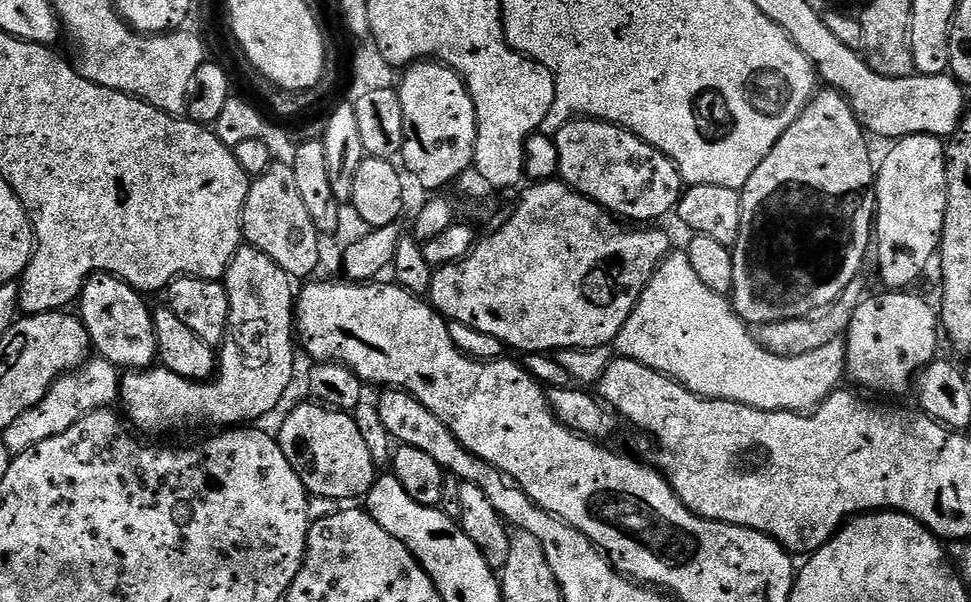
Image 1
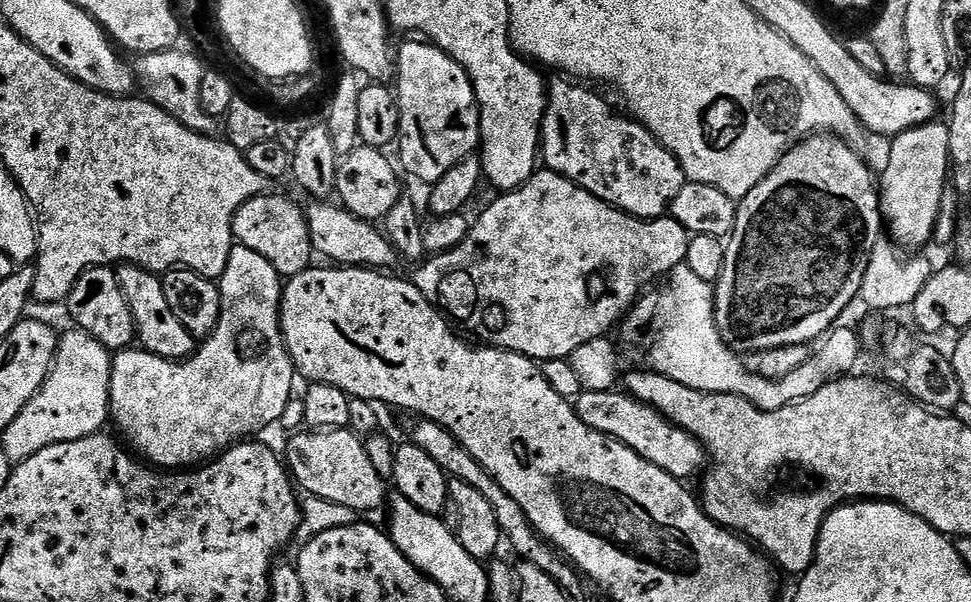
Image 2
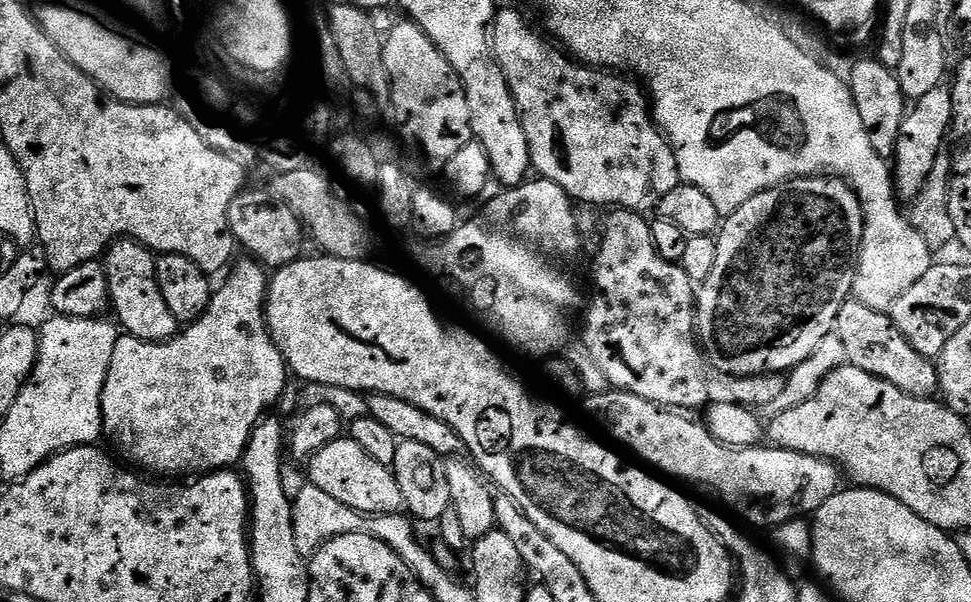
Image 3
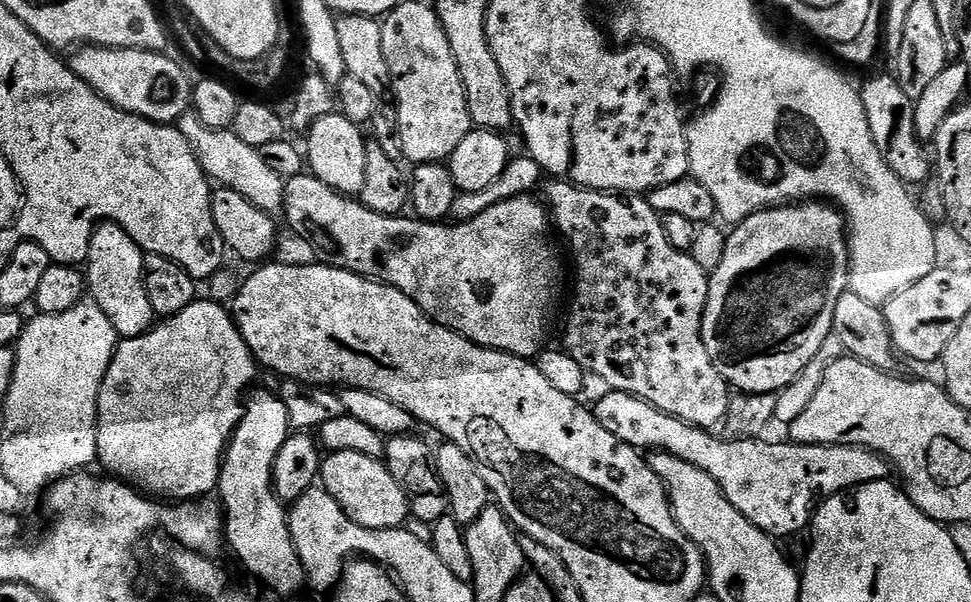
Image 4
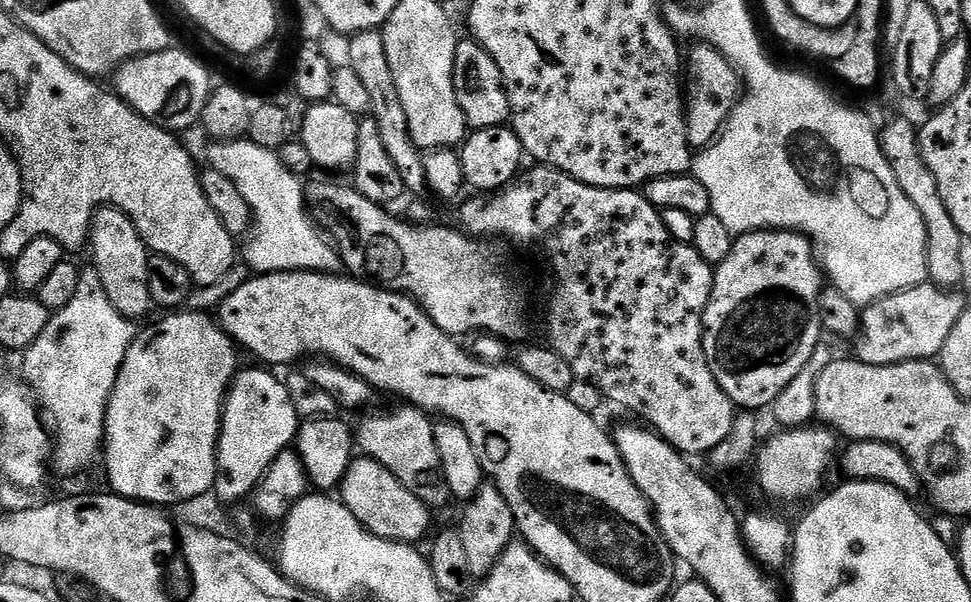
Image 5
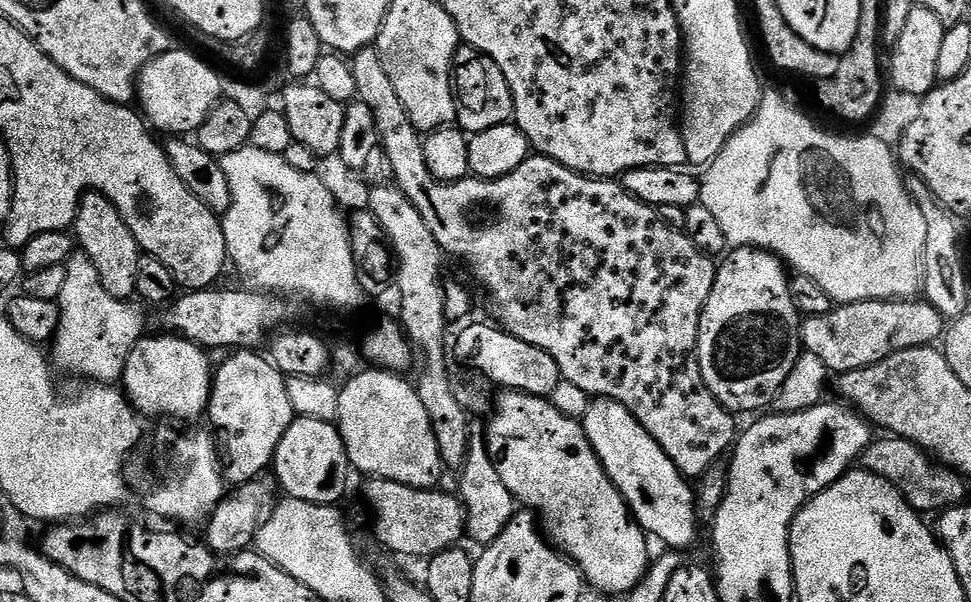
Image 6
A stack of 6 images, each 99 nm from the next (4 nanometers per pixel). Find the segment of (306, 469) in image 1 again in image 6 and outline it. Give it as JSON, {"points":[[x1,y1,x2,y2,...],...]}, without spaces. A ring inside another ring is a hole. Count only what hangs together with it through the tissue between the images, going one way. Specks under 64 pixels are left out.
{"points":[[372,478,367,481,364,496,376,519,376,536,392,552,400,556,431,558,439,552,459,545,466,532,464,506,455,495,447,496,440,490,411,488,393,480]]}

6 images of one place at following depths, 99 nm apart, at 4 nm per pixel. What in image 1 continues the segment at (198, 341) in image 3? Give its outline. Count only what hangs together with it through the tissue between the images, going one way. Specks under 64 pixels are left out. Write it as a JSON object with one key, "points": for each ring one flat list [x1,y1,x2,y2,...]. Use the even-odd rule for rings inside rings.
{"points":[[242,246,228,263,226,287,230,298,228,315,228,335,218,348,218,371,211,380,187,380,178,374,169,372,163,366,153,366,147,370,132,370,120,381,119,403,128,411,127,419,137,433,140,432,176,432,179,428,188,428,191,424,220,424,216,426,248,426,260,422,284,400,288,387,292,384,292,375,296,372,297,345,294,343,294,288,293,277,282,270,262,250,251,246]]}

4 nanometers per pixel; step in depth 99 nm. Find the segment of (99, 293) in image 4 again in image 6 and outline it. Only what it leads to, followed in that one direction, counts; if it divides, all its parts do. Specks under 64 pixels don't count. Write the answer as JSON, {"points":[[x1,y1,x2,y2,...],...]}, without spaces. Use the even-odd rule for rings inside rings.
{"points":[[86,192,80,199,74,236,79,251,85,252,90,262,94,262,94,270,98,270,98,278,102,278,102,286,106,286,108,293,119,300,131,301,138,286,138,262,142,255,140,244,134,234,130,234,130,226,126,226,120,211,101,192]]}

